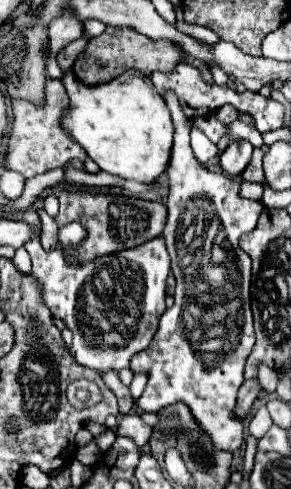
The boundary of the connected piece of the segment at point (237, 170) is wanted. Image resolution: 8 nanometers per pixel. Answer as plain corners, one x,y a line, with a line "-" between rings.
234,140
222,154
220,154
220,166
226,174
238,176
248,166
252,156
252,144
248,140

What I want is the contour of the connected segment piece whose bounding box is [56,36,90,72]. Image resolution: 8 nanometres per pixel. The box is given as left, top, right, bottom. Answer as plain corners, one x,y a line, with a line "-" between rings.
82,36
82,38
74,40
70,46
62,48
62,52
58,52
58,56
56,56
58,66
60,66
64,72
70,72
72,66
74,66
74,62
76,62
76,58
78,58
78,54
84,52
84,48
86,48
88,42
90,42
90,38
88,38
88,36

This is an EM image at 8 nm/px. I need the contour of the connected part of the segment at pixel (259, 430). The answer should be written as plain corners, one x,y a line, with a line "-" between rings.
260,404
260,406
258,406
258,410
254,412
254,416
252,416
250,424
248,424
248,432
250,432
252,436
260,438
260,436
270,428
270,424
272,424
272,418
270,418
270,414
268,414
266,406
264,406
264,404

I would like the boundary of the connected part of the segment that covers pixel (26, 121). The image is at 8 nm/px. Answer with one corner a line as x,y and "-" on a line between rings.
48,80
46,82
46,106
36,108
34,104
26,100
14,100
12,102
12,130
10,130
10,142
8,142
8,156
4,166
10,170
16,170
24,178
32,178
38,174
44,174
48,170
60,168
62,164
76,158
84,162
87,154
76,142
70,140
70,136
60,128
60,114
66,108
68,96
64,90
64,84
60,80

